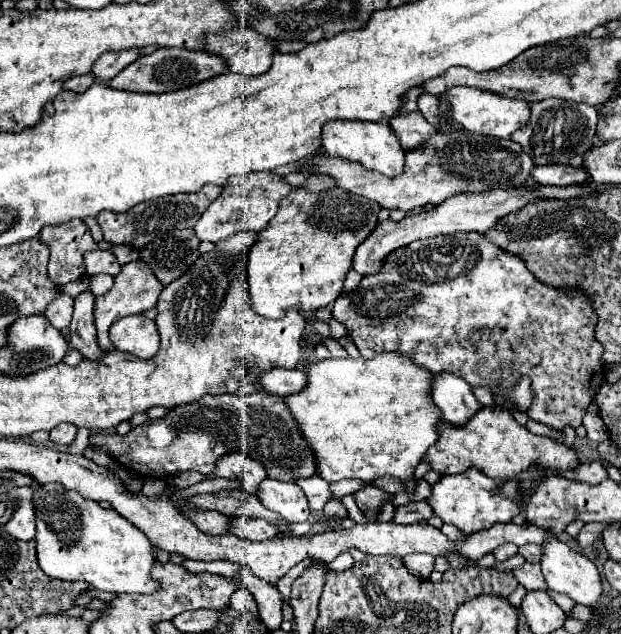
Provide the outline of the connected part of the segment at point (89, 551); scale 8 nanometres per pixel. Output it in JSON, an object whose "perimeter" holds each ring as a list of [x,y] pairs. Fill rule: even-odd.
{"perimeter":[[[61,483],[39,485],[33,495],[33,507],[35,507],[35,517],[37,517],[37,535],[35,535],[37,559],[45,575],[55,577],[55,579],[67,579],[67,581],[81,579],[95,589],[111,591],[115,595],[153,593],[159,589],[159,583],[155,583],[149,577],[149,571],[155,563],[151,541],[147,539],[147,535],[143,535],[143,531],[139,531],[133,523],[123,519],[117,511],[103,509],[97,501],[81,497],[77,491],[65,489]]]}

